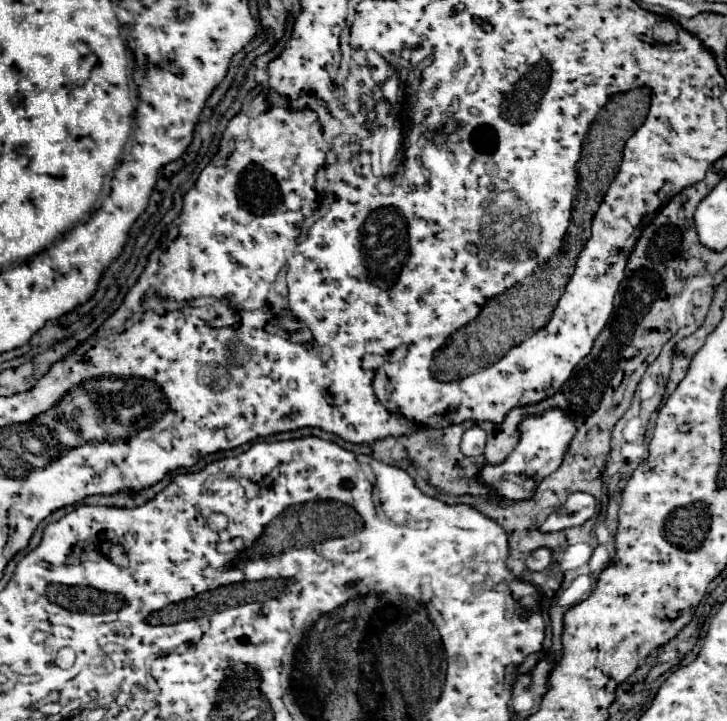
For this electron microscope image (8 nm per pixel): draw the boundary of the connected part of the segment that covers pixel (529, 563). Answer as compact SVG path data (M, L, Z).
M534 549L526 559L526 567L530 571L542 571L550 565L550 561L552 561L552 549Z

